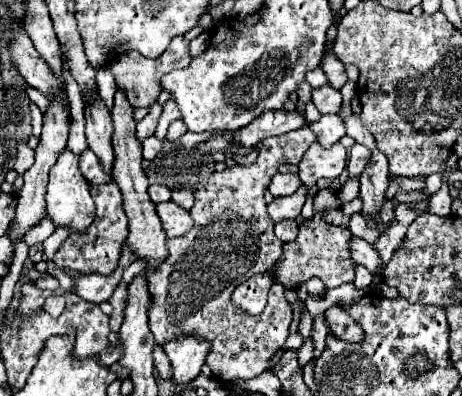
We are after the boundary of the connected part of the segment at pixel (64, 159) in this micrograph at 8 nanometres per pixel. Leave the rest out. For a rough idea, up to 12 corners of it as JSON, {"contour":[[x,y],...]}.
{"contour":[[78,156],[50,172],[46,212],[56,228],[86,232],[94,218]]}

